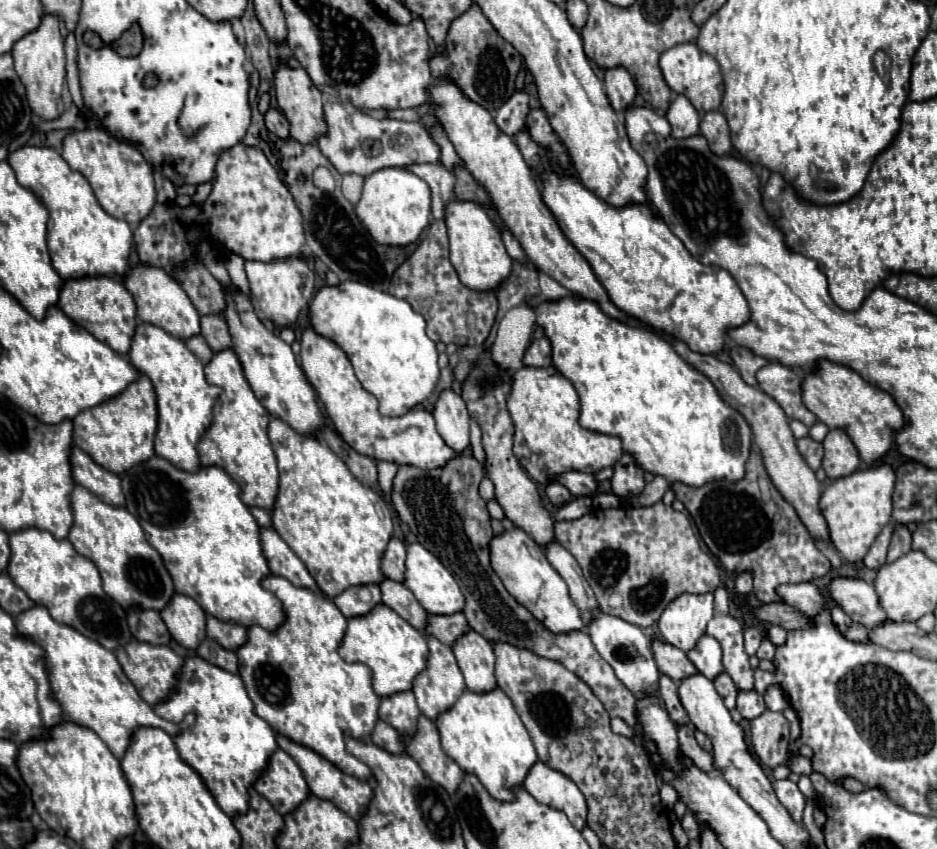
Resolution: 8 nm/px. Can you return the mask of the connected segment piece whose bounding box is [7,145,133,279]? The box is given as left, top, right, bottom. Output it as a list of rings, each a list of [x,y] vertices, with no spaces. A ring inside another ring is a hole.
[[[19,147],[9,153],[9,165],[17,181],[35,193],[49,211],[47,247],[53,269],[63,277],[97,277],[97,275],[125,275],[133,233],[127,221],[115,219],[103,211],[95,199],[89,181],[71,171],[67,161],[51,147]]]

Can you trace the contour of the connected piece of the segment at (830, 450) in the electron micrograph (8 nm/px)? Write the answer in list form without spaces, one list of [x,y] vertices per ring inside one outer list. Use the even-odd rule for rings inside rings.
[[[831,429],[823,441],[823,469],[829,479],[851,475],[859,465],[859,453],[843,429]]]

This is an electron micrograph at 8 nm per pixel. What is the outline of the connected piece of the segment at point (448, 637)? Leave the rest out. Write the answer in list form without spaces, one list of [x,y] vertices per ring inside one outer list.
[[[463,613],[453,615],[427,615],[427,629],[425,635],[437,637],[445,645],[453,645],[459,635],[463,635],[469,629]]]

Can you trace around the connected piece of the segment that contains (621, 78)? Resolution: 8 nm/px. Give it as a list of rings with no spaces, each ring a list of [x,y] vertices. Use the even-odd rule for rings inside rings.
[[[623,67],[605,71],[605,89],[607,89],[607,97],[611,101],[611,107],[617,113],[625,113],[633,105],[633,99],[637,95],[635,81]]]

